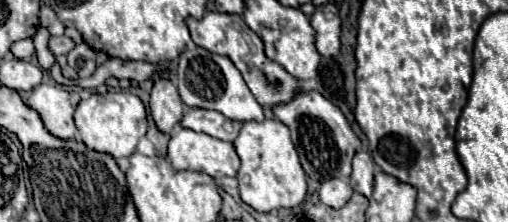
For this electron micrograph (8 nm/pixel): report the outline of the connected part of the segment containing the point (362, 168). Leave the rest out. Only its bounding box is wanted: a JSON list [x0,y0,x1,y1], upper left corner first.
[351,151,373,199]

